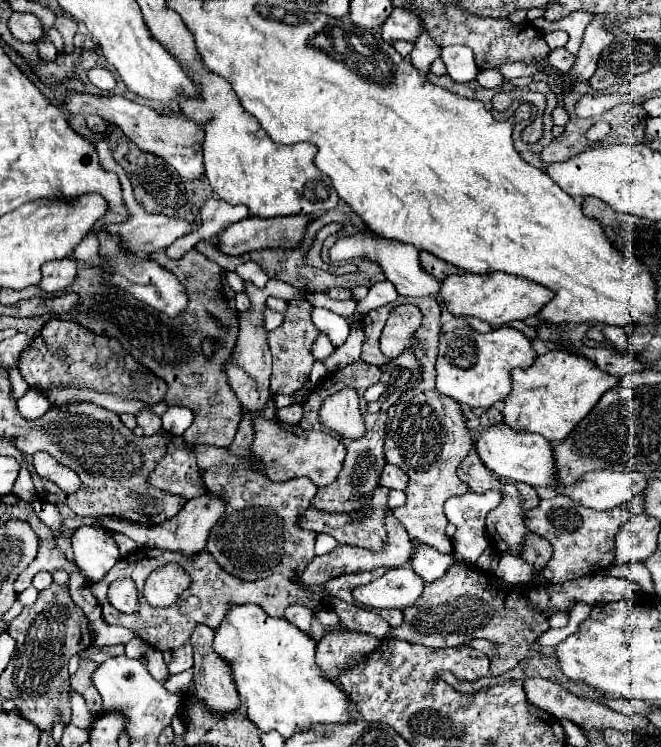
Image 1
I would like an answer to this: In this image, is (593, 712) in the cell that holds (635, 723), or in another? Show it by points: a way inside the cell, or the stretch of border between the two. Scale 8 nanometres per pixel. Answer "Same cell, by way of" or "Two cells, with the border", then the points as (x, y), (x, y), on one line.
Same cell, by way of (614, 720)

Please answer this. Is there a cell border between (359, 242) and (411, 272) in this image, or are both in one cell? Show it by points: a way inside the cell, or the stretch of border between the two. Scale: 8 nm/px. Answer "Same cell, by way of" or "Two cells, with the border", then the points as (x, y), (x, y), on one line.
Same cell, by way of (385, 251)

